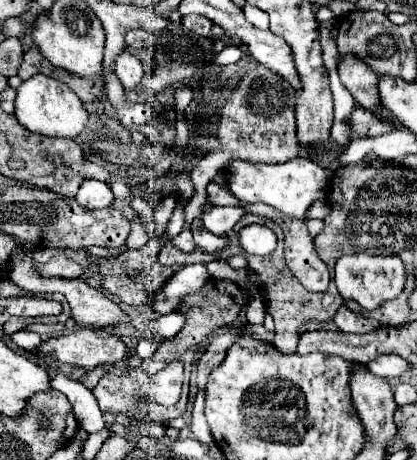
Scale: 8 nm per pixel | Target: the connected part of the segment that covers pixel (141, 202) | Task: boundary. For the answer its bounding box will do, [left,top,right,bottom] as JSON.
[131,197,153,221]

